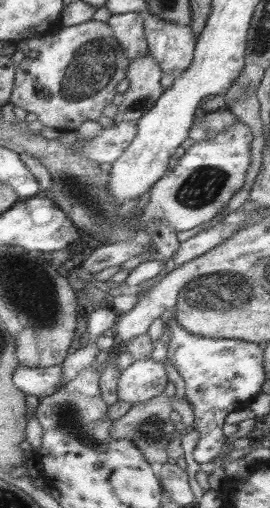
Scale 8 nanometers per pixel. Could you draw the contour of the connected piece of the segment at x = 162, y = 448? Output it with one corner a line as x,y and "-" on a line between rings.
164,393
151,397
146,401
141,401
132,405
132,407
119,419
115,420
109,433
114,440
127,439
135,443
135,447
143,454
143,457
151,464
162,464
167,461
167,445
171,437
176,436
176,430
173,422
169,420
172,413
172,407
169,403
169,397

